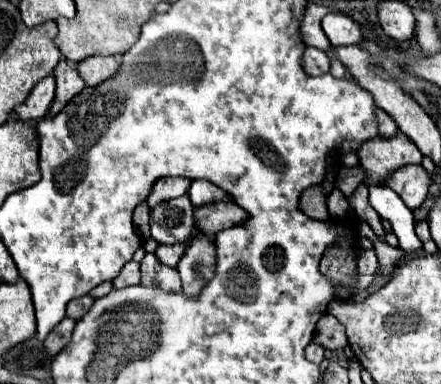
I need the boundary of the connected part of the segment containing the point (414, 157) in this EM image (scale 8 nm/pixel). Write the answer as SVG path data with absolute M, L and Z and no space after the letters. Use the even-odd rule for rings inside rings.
M397 131L393 137L373 137L369 141L365 141L359 151L359 161L361 167L367 173L367 181L365 185L381 185L383 179L409 163L421 163L421 151L417 149L417 145L413 145L413 141Z

